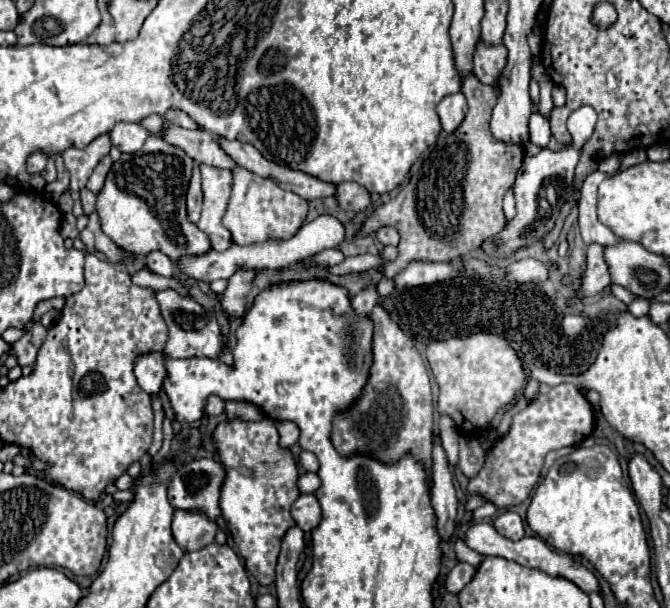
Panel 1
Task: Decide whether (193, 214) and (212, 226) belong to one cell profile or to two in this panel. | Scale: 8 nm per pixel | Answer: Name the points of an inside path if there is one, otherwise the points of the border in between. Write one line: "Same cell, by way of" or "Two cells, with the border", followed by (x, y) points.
Two cells, with the border (197, 223), (200, 219), (201, 209), (203, 206), (203, 192), (201, 187), (202, 177), (199, 165)

